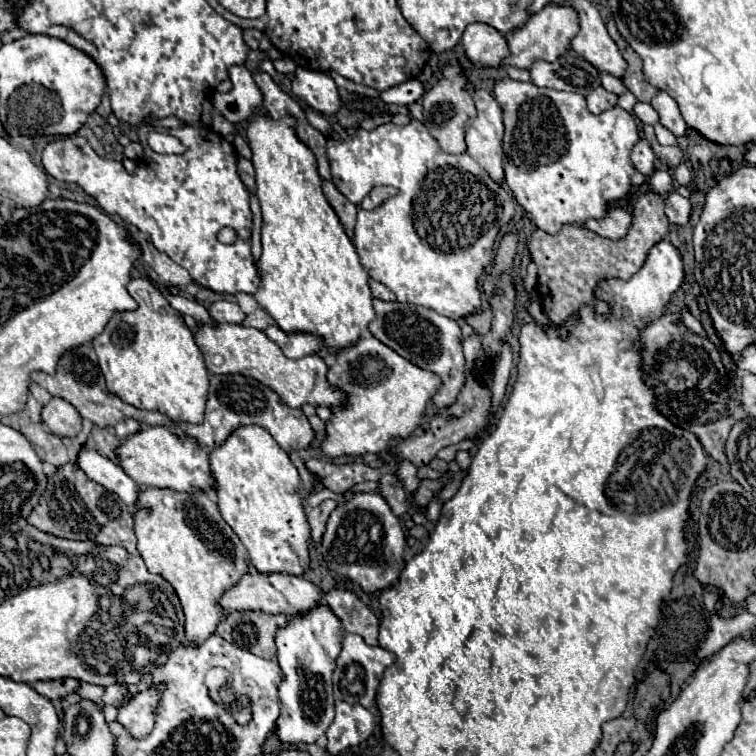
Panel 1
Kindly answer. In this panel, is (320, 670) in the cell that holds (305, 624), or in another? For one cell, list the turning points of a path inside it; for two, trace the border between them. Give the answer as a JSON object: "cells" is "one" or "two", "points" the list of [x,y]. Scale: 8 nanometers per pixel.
{"cells":"one","points":[[311,641]]}

